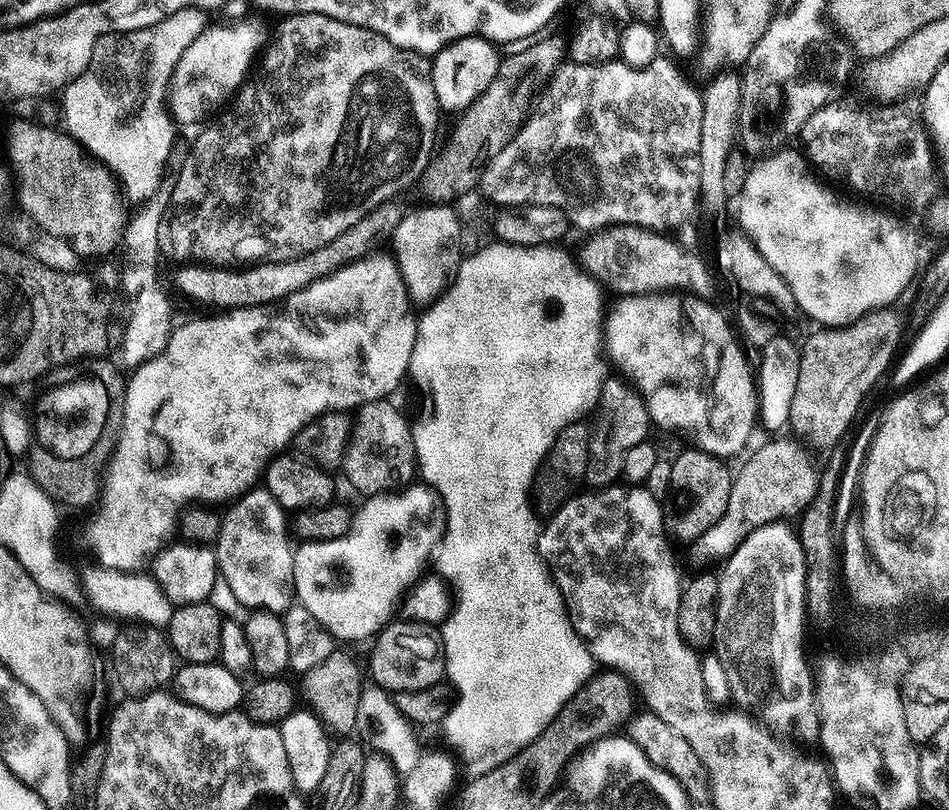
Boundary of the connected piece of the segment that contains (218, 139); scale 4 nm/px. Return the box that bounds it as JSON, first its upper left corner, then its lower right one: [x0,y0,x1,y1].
[166,12,442,266]

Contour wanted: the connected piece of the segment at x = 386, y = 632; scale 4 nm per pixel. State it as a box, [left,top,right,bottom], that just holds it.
[370,618,445,694]

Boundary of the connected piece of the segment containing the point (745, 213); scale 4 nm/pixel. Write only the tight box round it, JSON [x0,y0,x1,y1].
[738,148,922,326]

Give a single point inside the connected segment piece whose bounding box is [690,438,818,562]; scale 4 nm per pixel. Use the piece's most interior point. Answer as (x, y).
(779, 480)

